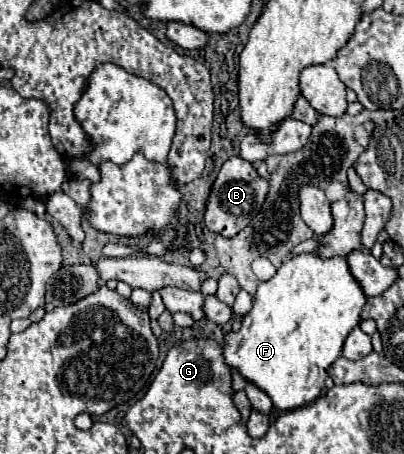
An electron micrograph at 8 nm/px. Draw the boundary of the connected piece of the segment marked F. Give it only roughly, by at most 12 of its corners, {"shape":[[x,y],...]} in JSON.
{"shape":[[297,254],[257,288],[225,362],[277,410],[319,398],[367,296]]}

